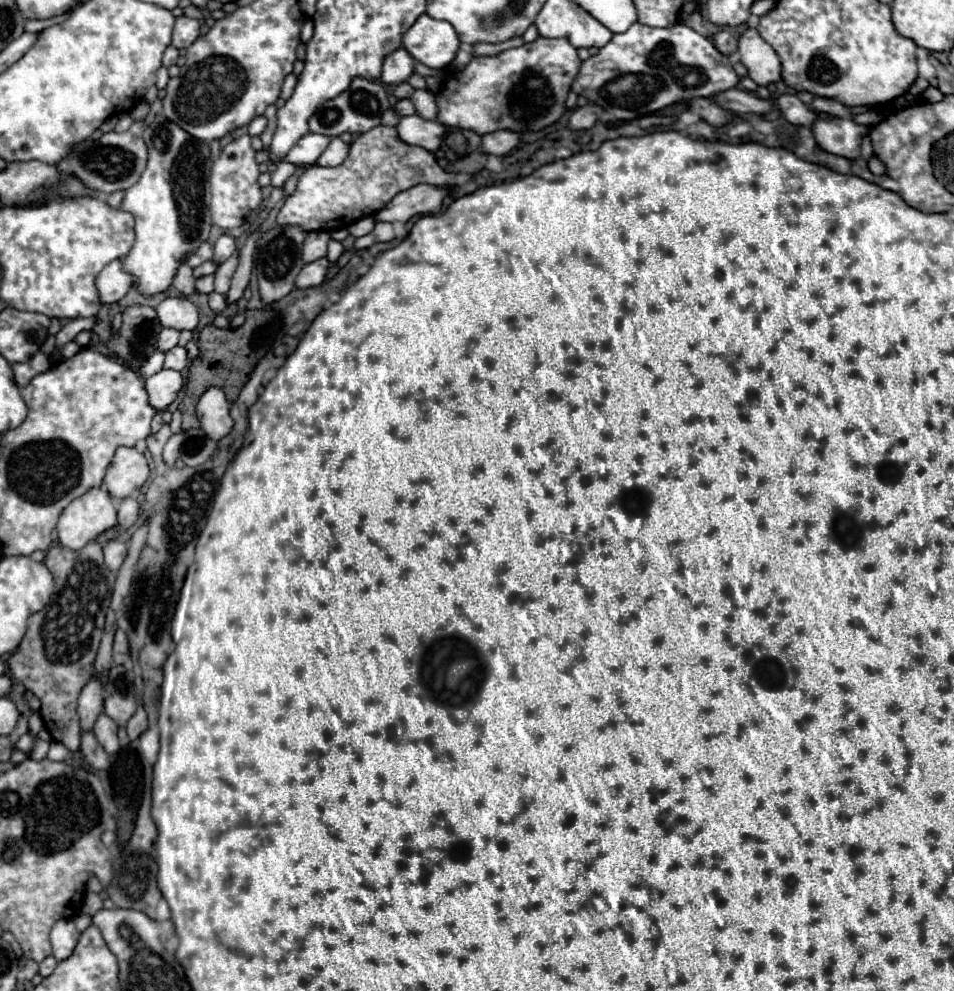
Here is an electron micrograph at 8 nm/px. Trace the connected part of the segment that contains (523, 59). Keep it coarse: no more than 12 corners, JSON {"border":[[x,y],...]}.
{"border":[[545,37],[473,57],[437,93],[437,121],[479,135],[541,131],[579,65]]}

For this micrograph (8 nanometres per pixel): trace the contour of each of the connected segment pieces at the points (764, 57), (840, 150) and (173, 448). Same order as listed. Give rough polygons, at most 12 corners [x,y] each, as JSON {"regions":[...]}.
{"regions":[[[755,29],[739,39],[741,63],[757,85],[781,77],[781,63]],[[817,119],[821,149],[857,159],[869,127],[853,119]],[[183,433],[171,435],[163,449],[163,463],[173,467]]]}

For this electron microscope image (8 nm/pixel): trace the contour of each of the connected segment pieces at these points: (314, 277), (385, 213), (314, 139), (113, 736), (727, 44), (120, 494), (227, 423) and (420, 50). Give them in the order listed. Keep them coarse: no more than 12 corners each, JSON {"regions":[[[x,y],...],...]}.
{"regions":[[[329,259],[307,263],[295,279],[301,289],[325,281]],[[415,185],[397,193],[373,219],[407,223],[439,213],[447,189]],[[307,133],[285,161],[311,167],[329,145],[329,137]],[[99,715],[93,733],[107,753],[119,751],[117,725]],[[729,31],[713,37],[715,47],[723,55],[737,51],[737,41]],[[131,447],[117,449],[103,487],[127,499],[149,479],[149,467]],[[219,387],[197,403],[205,435],[221,441],[233,429],[229,403]],[[421,15],[401,47],[415,61],[443,69],[459,51],[453,25]]]}

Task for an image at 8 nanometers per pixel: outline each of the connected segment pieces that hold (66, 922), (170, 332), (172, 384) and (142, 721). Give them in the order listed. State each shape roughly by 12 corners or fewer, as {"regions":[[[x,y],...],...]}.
{"regions":[[[71,919],[51,929],[51,947],[57,961],[71,957],[79,931]],[[165,327],[159,333],[157,349],[169,351],[179,341],[179,331]],[[161,369],[145,389],[155,409],[169,407],[183,387],[183,375]],[[139,705],[127,723],[129,739],[147,729],[147,713]]]}

